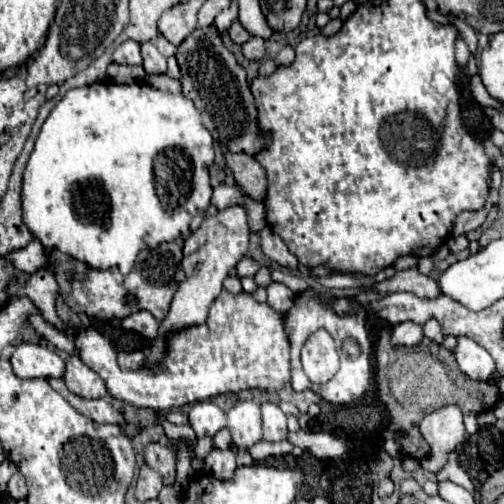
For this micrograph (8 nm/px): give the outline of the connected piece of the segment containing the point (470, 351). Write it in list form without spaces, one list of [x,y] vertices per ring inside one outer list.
[[[464,336],[458,338],[458,346],[456,346],[454,356],[456,356],[460,370],[472,380],[486,382],[494,374],[492,356],[470,338],[464,338]]]

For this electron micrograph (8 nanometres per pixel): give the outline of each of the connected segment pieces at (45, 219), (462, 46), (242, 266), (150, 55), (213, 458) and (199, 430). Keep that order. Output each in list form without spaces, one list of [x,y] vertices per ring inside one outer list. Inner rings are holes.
[[[96,82],[96,84],[88,84],[88,86],[80,86],[80,88],[72,88],[66,92],[66,96],[56,104],[56,108],[50,112],[50,116],[46,118],[40,136],[36,140],[34,152],[26,164],[24,170],[24,198],[22,198],[22,210],[24,210],[24,222],[26,226],[32,230],[34,238],[38,238],[42,242],[42,246],[46,250],[58,248],[64,254],[70,254],[72,258],[92,266],[92,268],[118,268],[122,274],[128,274],[134,266],[134,260],[138,256],[138,252],[142,248],[148,246],[158,246],[160,242],[170,242],[176,236],[182,236],[184,232],[188,232],[190,220],[196,214],[202,214],[208,206],[210,206],[210,198],[212,198],[212,186],[210,186],[210,176],[208,176],[208,166],[214,162],[214,140],[212,134],[204,128],[202,120],[200,120],[200,112],[196,110],[194,102],[182,94],[170,94],[170,92],[162,92],[158,88],[152,88],[148,84],[116,84],[116,82]],[[168,150],[172,150],[178,156],[178,162],[174,160],[172,164],[178,164],[178,180],[166,180],[158,176],[156,170],[156,162],[160,154],[166,154]]]
[[[460,38],[460,42],[456,42],[456,62],[464,68],[468,64],[468,60],[470,60],[470,50],[468,50],[466,42]]]
[[[242,258],[238,264],[236,264],[236,274],[238,278],[244,278],[244,276],[254,276],[258,272],[260,264],[252,258]]]
[[[152,42],[142,44],[142,58],[144,70],[148,74],[166,74],[166,58],[158,52],[158,48]]]
[[[212,450],[204,460],[204,470],[216,478],[232,478],[236,470],[236,458],[232,450]]]
[[[196,402],[190,410],[190,426],[196,436],[214,436],[226,426],[226,414],[214,402]]]

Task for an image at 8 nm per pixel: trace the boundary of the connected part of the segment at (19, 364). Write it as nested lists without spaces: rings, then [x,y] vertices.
[[[26,344],[16,346],[12,358],[14,374],[20,378],[62,378],[66,362],[46,346]]]

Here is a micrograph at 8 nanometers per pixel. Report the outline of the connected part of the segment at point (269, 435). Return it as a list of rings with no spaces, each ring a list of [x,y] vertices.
[[[266,402],[262,404],[262,430],[264,430],[264,440],[268,442],[278,442],[278,440],[286,440],[288,436],[288,426],[286,426],[286,416],[284,412],[272,404]]]

